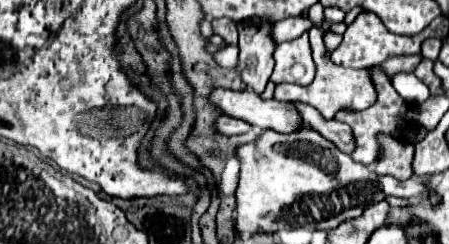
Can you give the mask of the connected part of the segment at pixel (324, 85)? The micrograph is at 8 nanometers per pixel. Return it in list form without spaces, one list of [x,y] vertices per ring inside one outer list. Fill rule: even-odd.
[[[312,33],[310,37],[310,47],[312,47],[312,55],[314,55],[314,63],[316,63],[316,77],[308,87],[300,87],[300,85],[276,85],[274,91],[274,99],[280,101],[302,101],[308,103],[312,107],[316,107],[320,111],[322,117],[332,119],[334,113],[338,109],[351,108],[358,112],[365,110],[376,103],[376,85],[372,81],[372,75],[368,69],[353,69],[345,67],[336,67],[328,61],[324,61],[324,41],[322,41],[322,33]]]

